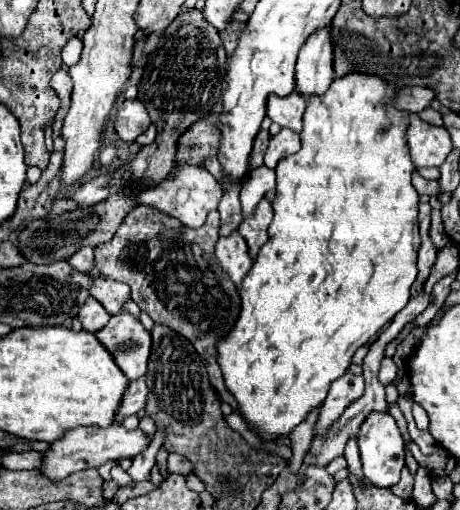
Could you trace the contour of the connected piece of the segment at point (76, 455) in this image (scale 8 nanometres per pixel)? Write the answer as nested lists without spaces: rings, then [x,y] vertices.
[[[88,426],[88,428],[76,428],[76,430],[66,430],[56,442],[48,446],[48,450],[42,452],[42,464],[36,468],[40,474],[44,474],[48,480],[56,482],[66,478],[68,474],[86,470],[86,468],[98,468],[108,460],[120,460],[124,456],[134,458],[142,450],[148,448],[148,438],[142,430],[126,430],[124,426],[108,426],[108,428],[98,428],[98,426]]]

